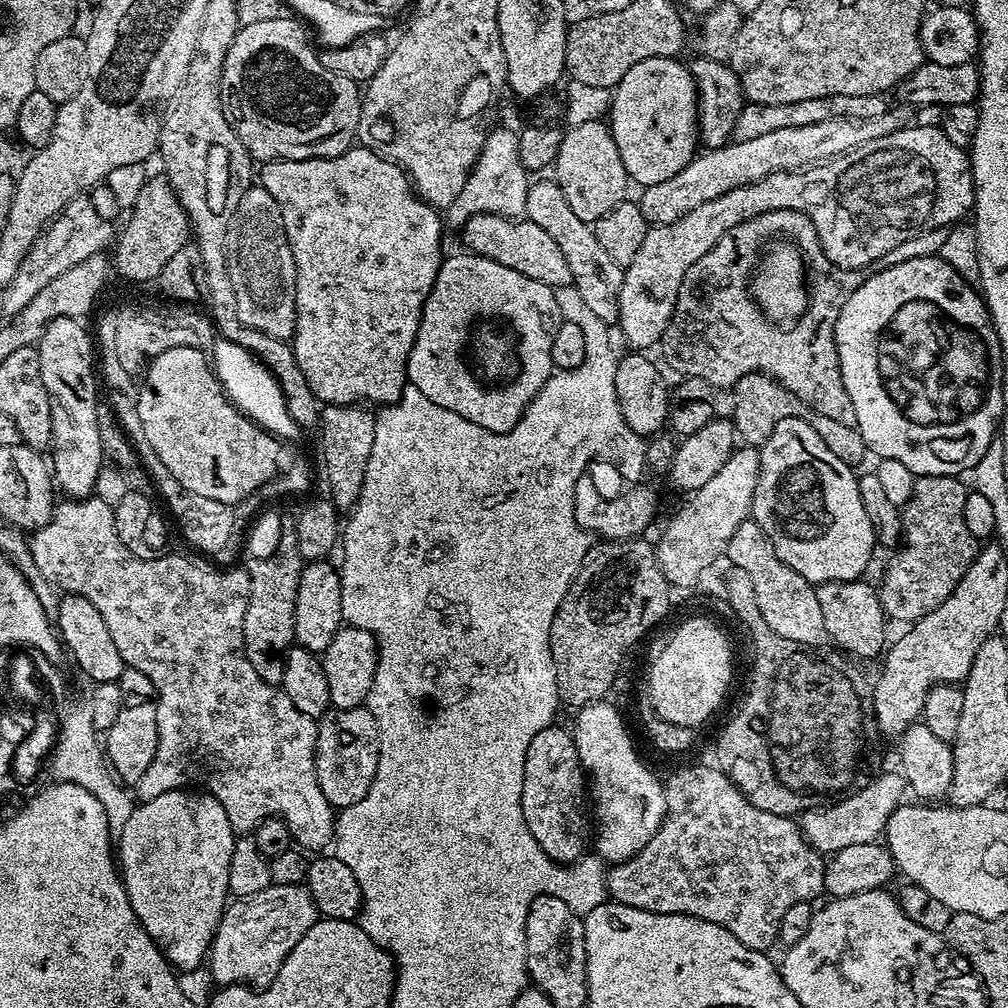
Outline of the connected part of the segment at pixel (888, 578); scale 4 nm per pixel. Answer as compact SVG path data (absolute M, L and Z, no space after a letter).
M921 476L915 481L912 488L912 498L903 505L903 535L898 550L891 553L892 561L884 572L884 588L879 589L880 603L885 613L896 620L915 622L920 620L930 610L937 608L950 594L954 594L954 586L962 582L966 570L976 560L978 551L977 537L972 536L966 528L966 498L969 489L964 488L960 476Z

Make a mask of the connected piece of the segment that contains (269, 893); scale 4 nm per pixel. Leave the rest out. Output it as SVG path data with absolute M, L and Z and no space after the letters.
M273 884L271 888L262 890L256 896L236 898L224 910L220 919L220 928L212 940L210 964L212 960L212 976L217 985L247 984L249 986L267 986L280 973L284 960L294 946L314 926L318 919L316 899L312 897L304 884Z

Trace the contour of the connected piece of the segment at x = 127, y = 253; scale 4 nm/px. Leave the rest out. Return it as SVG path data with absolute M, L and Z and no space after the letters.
M153 175L147 182L146 186L142 186L142 194L138 194L138 202L131 209L132 217L128 220L128 225L124 228L124 233L119 233L116 248L116 260L114 256L114 268L121 272L128 280L152 280L155 281L159 277L162 266L166 266L166 262L170 262L170 258L174 258L174 254L178 254L178 250L182 250L190 240L190 223L188 214L183 205L180 204L180 197L172 189L172 183L163 175Z

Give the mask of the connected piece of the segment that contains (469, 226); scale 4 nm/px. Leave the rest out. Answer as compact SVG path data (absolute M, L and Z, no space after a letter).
M486 214L469 220L462 229L464 244L469 253L485 256L491 260L502 262L502 266L510 266L518 270L518 274L526 274L526 278L534 278L553 288L564 290L573 283L574 277L570 270L570 262L566 262L566 254L562 252L558 242L550 238L542 226L527 218L495 216Z

